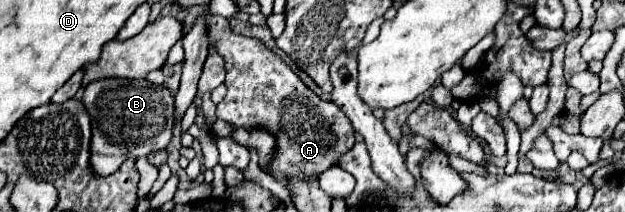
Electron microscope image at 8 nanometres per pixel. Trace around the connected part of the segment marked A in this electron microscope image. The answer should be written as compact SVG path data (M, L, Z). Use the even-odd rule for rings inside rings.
M208 16L206 20L208 30L210 30L210 44L218 48L218 52L224 56L226 60L226 88L228 94L226 98L218 104L216 108L216 116L246 128L246 130L268 130L274 134L276 138L276 150L270 158L268 170L270 174L284 186L290 190L290 180L294 178L310 178L310 176L320 176L322 170L328 170L332 166L338 164L338 158L342 154L346 154L350 150L350 146L354 146L354 128L350 126L350 120L346 118L346 114L342 114L342 110L338 110L338 106L334 106L332 100L322 100L318 98L294 72L288 64L284 64L284 60L272 52L262 40L258 38L248 38L248 36L238 36L232 34L228 20L222 16Z

